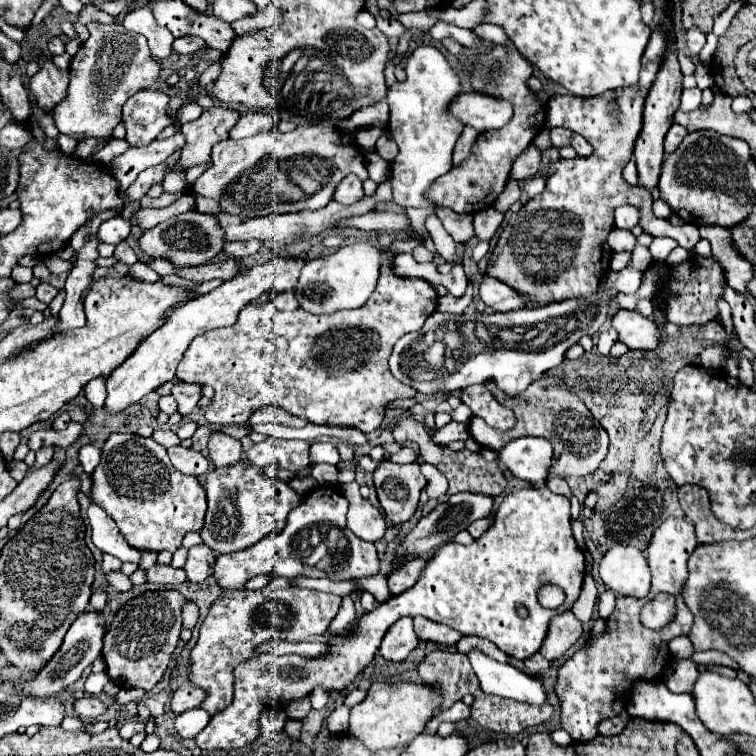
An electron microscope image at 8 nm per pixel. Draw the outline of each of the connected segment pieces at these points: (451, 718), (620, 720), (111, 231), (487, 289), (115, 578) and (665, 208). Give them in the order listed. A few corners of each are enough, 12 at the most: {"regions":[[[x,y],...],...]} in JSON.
{"regions":[[[462,700],[437,713],[423,732],[434,734],[442,722],[469,719],[471,708]],[[628,714],[600,722],[602,736],[620,734],[628,722]],[[114,216],[100,224],[98,240],[108,244],[128,238],[130,220]],[[490,276],[480,282],[480,298],[494,312],[520,310],[526,296]],[[108,572],[108,584],[118,592],[134,586],[122,572]],[[662,198],[654,200],[652,214],[667,219],[672,209]]]}

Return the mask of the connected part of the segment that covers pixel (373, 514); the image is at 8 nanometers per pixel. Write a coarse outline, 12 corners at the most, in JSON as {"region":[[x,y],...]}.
{"region":[[358,482],[342,486],[350,500],[348,528],[362,540],[376,542],[386,520],[360,496]]}

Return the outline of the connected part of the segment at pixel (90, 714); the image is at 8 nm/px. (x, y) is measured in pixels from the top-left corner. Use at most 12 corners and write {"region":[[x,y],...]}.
{"region":[[96,696],[76,700],[74,710],[84,718],[96,718],[108,710]]}

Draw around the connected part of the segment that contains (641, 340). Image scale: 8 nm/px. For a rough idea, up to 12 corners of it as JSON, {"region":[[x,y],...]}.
{"region":[[618,310],[612,328],[630,350],[654,350],[662,330],[640,312]]}

